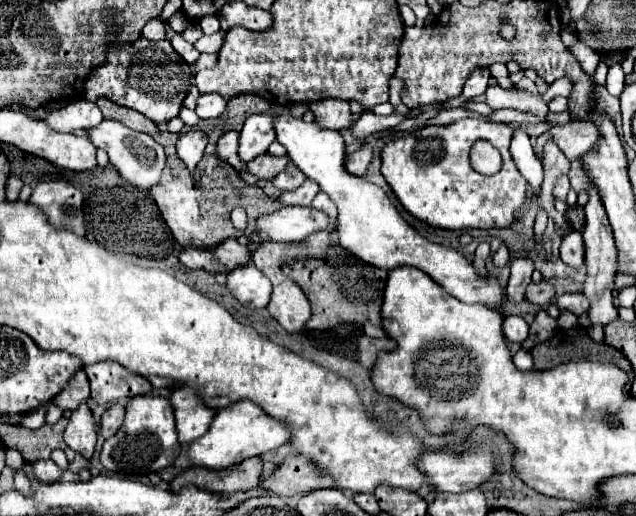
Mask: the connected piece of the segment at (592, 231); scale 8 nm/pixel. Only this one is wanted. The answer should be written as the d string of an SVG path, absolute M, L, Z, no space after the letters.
M587 180L587 194L589 202L585 206L585 230L583 230L583 240L585 240L585 266L587 266L587 280L583 284L583 296L589 300L589 324L601 324L607 326L609 322L617 320L617 308L613 306L613 278L615 278L615 242L611 234L611 226L599 196L599 190L591 180Z

